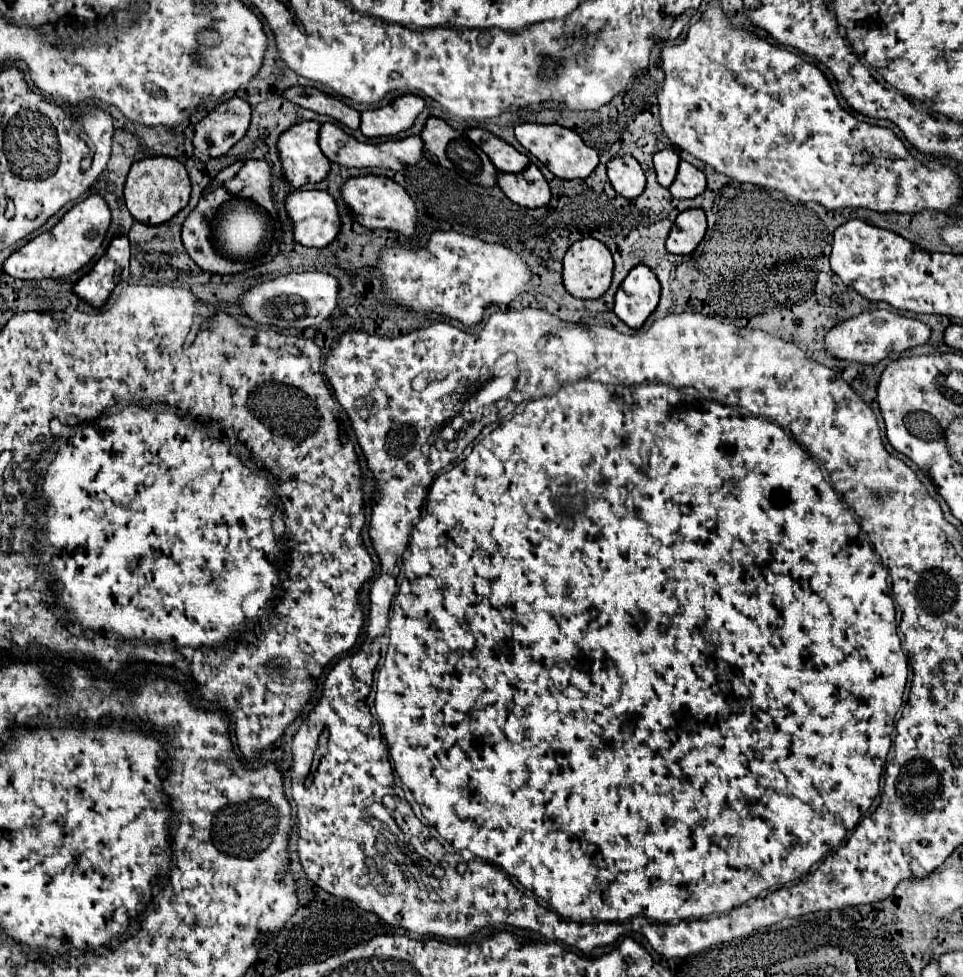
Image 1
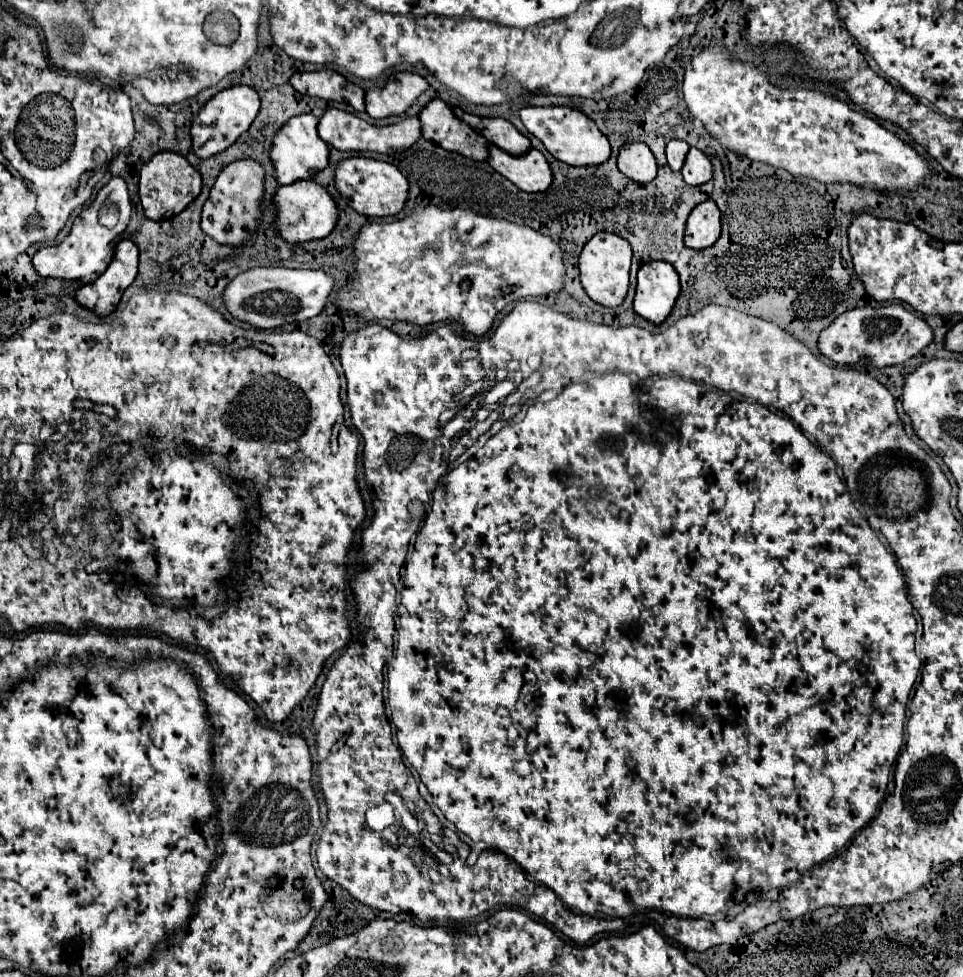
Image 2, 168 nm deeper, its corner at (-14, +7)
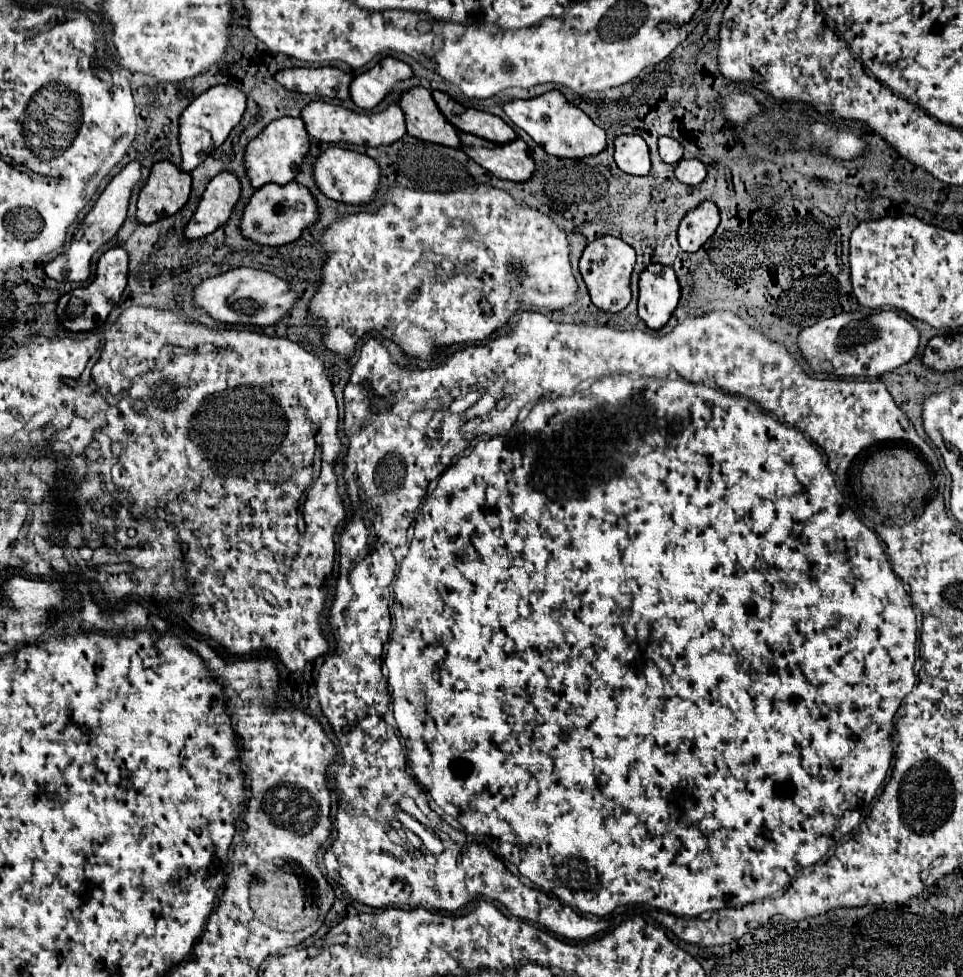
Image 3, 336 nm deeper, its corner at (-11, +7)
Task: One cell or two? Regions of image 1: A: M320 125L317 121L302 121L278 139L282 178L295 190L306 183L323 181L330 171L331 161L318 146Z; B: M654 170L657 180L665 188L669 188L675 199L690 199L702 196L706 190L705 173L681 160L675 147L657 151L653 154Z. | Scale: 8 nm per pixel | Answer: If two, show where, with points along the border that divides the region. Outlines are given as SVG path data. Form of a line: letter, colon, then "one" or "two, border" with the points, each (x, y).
A: one
B: two, border (681, 160), (678, 163), (675, 177), (669, 184), (669, 188)

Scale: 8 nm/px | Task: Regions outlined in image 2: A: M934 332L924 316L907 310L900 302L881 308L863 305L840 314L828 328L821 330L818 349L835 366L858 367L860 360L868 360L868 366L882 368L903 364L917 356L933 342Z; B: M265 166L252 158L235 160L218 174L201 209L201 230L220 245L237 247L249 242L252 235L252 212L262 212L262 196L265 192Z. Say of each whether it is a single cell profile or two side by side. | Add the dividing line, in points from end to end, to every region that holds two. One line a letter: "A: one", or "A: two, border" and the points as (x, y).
A: one
B: one

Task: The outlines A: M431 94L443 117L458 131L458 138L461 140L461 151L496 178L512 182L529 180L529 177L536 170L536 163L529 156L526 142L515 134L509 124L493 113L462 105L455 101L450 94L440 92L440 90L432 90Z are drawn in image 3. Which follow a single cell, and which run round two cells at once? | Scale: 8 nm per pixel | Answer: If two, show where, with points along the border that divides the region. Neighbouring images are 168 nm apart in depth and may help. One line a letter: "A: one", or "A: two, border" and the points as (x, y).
A: two, border (458, 131), (472, 133), (498, 143), (518, 137)

